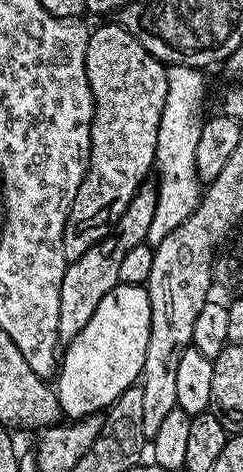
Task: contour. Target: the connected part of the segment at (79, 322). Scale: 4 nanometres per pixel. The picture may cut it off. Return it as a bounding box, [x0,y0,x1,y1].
[58,185,157,345]

